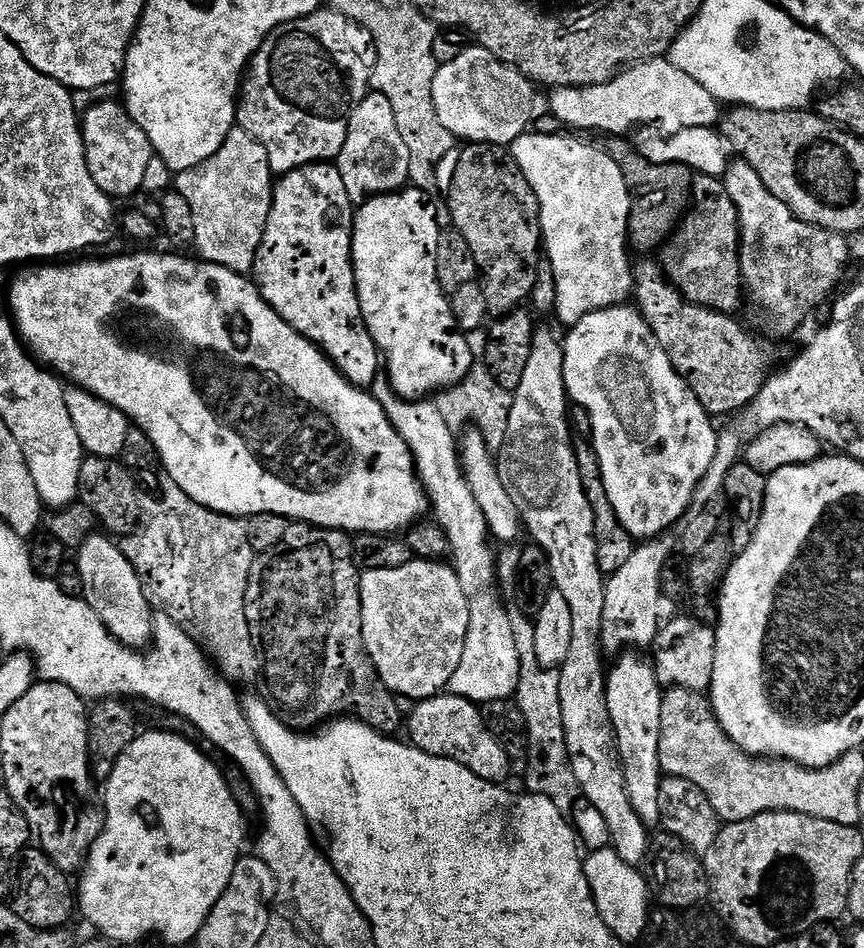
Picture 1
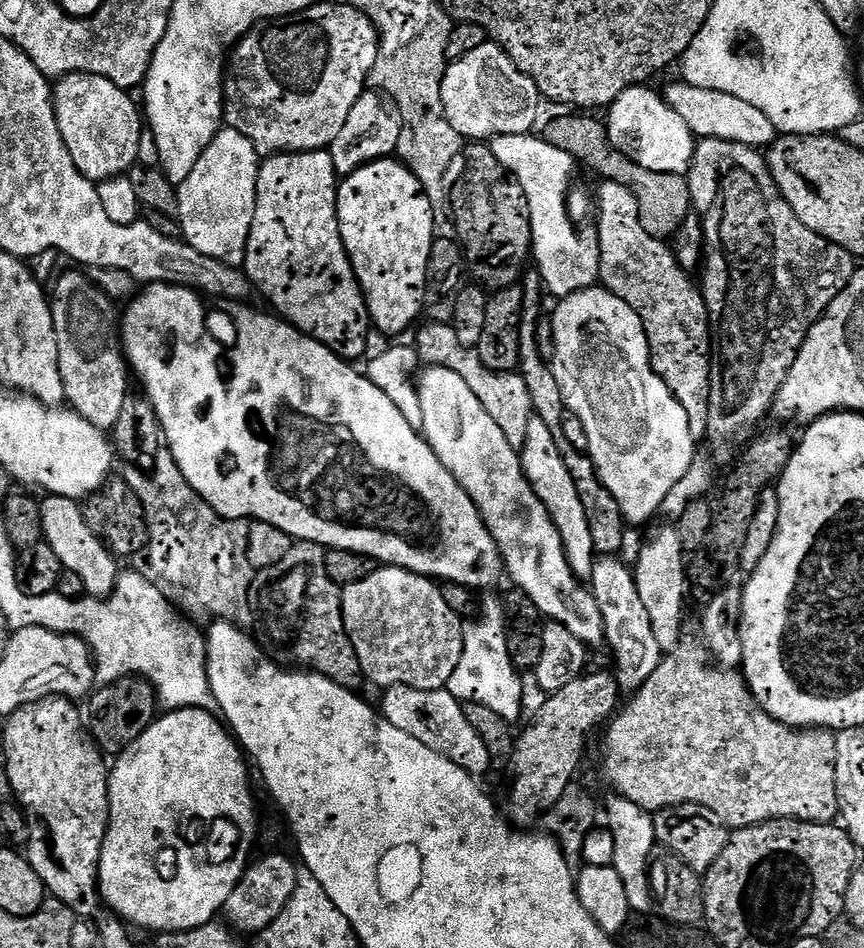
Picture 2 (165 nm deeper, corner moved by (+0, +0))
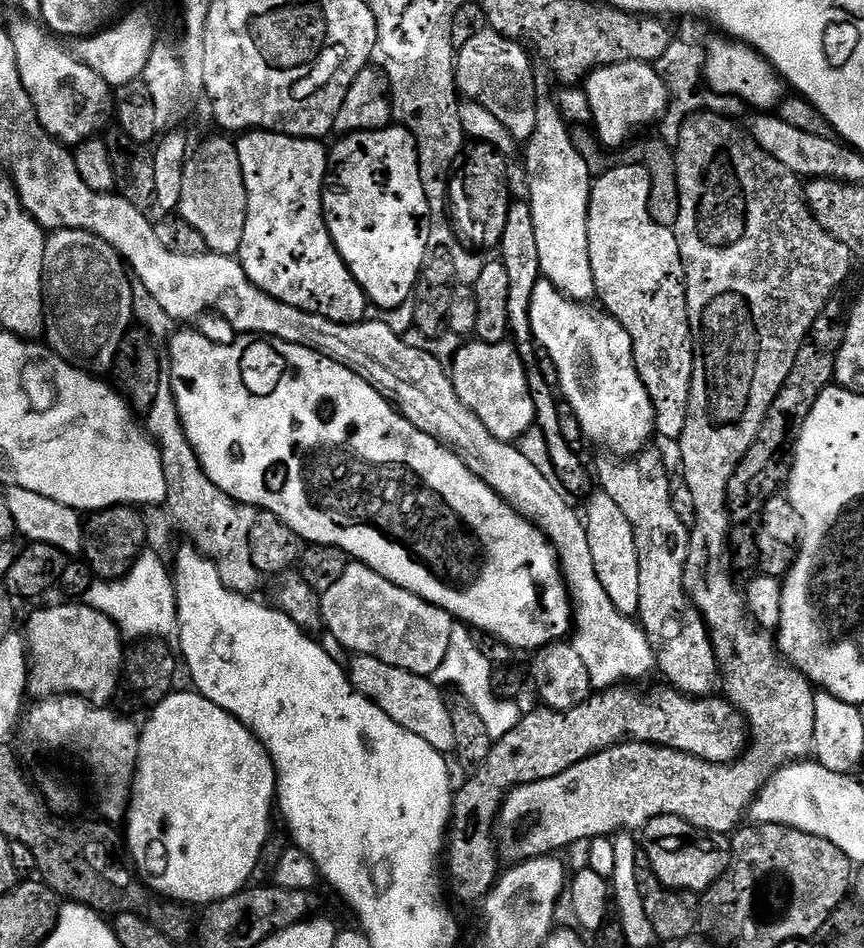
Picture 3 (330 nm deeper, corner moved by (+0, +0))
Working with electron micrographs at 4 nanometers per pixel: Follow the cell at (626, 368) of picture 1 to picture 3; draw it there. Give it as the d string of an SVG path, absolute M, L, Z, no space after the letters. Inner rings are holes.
M543 278L538 286L534 286L534 298L530 302L530 326L533 341L544 348L550 358L554 358L554 366L558 366L559 395L568 399L581 430L594 443L601 444L604 450L620 458L635 458L645 451L649 447L648 439L656 432L656 411L636 369L630 334L626 334L623 326L613 316L600 310L595 312L587 303L563 296L549 280Z

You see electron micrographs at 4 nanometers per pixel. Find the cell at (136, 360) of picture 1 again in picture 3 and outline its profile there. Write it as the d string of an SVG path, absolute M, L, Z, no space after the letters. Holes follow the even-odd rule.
M192 326L181 328L184 329L181 332L180 329L173 331L170 337L172 389L186 438L198 454L200 468L208 475L210 482L214 482L214 486L251 508L272 512L308 544L325 544L342 549L353 561L373 568L382 574L382 578L394 582L394 586L402 586L402 590L418 594L426 602L449 612L461 625L477 632L486 632L515 650L539 650L548 644L563 641L573 631L574 609L568 586L564 583L564 574L560 571L560 559L556 557L552 543L526 518L519 516L499 494L490 490L482 478L475 476L451 448L444 447L430 434L418 430L385 400L382 393L358 378L358 374L301 344L244 334L239 337L240 348L227 348L195 332Z

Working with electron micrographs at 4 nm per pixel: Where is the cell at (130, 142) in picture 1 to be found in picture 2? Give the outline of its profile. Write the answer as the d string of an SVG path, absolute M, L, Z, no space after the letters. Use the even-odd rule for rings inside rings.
M71 72L55 81L52 102L56 106L56 121L62 134L62 142L66 142L70 158L74 158L74 166L78 166L81 174L90 181L109 180L114 176L125 175L137 167L142 112L137 101L135 104L128 96L131 95L125 89L114 86L114 82L89 72Z

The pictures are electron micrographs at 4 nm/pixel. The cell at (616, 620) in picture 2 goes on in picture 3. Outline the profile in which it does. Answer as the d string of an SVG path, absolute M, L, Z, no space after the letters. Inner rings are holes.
M602 490L588 500L588 516L584 520L586 534L590 538L590 555L594 558L594 570L598 570L598 582L602 582L602 590L610 594L610 602L624 616L635 617L640 610L638 594L638 546L634 542L634 530L630 526L626 514L622 514L622 506L610 498Z

